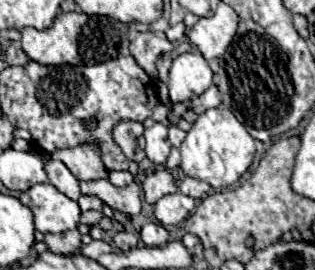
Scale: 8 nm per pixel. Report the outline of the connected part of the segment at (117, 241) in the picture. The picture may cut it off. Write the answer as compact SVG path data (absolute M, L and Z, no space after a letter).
M120 231L114 235L114 245L120 247L122 251L130 251L130 249L136 249L138 245L138 237L134 233L128 233L128 231Z

